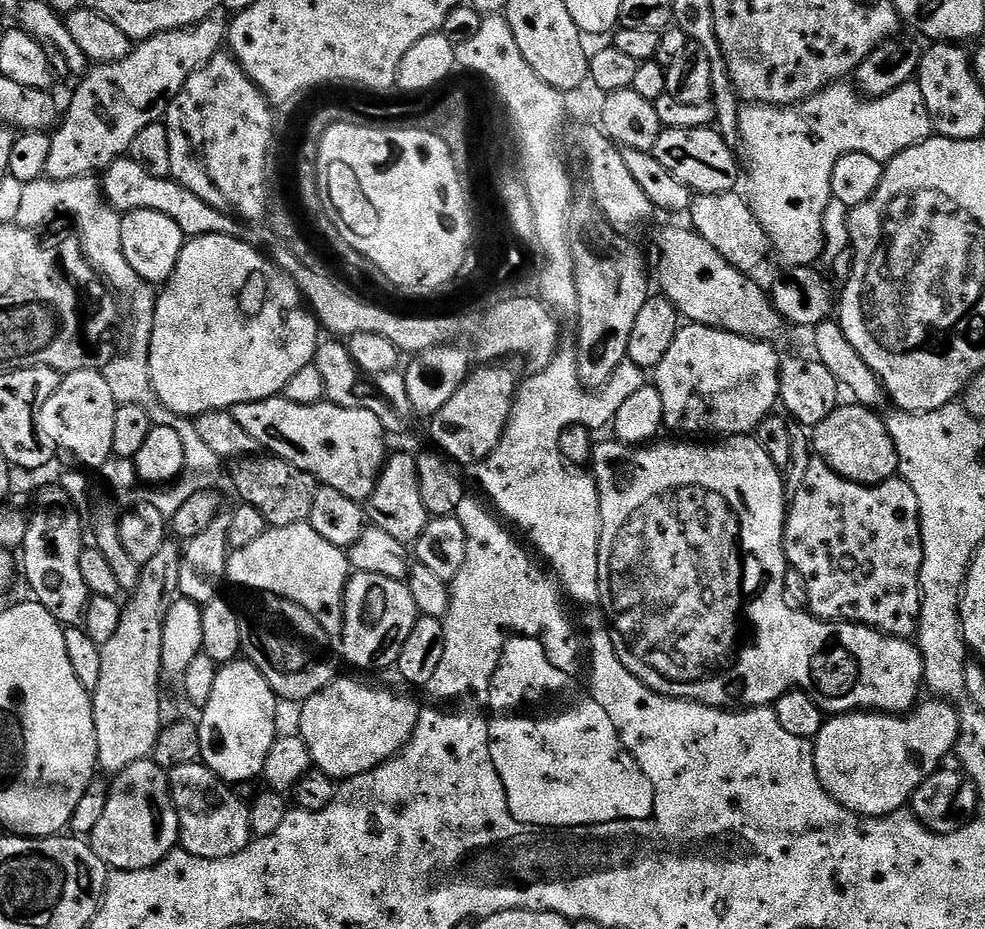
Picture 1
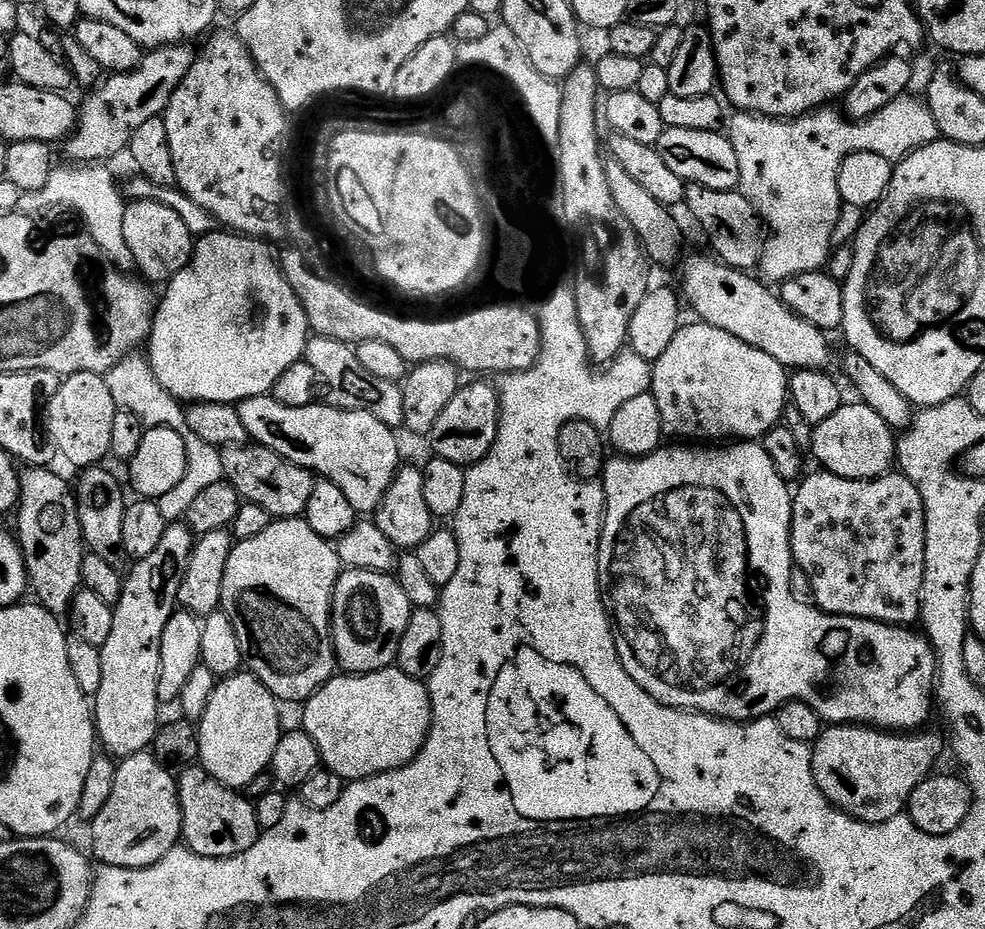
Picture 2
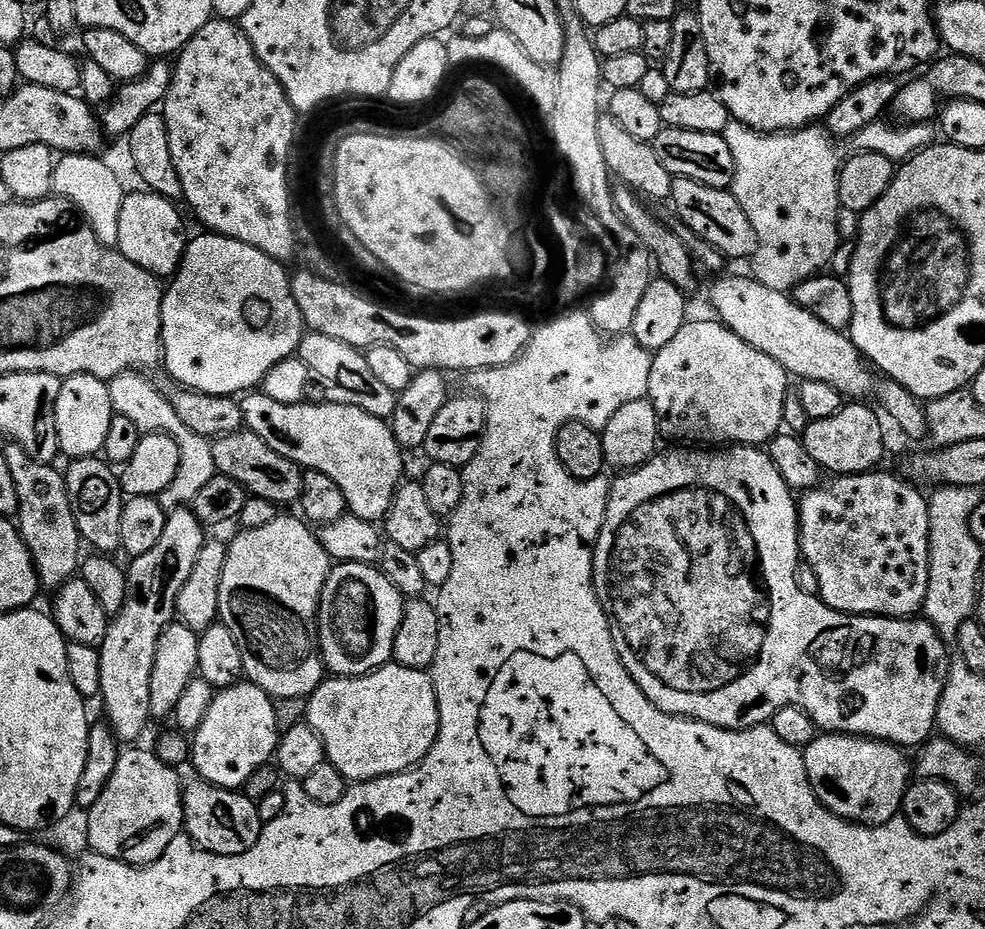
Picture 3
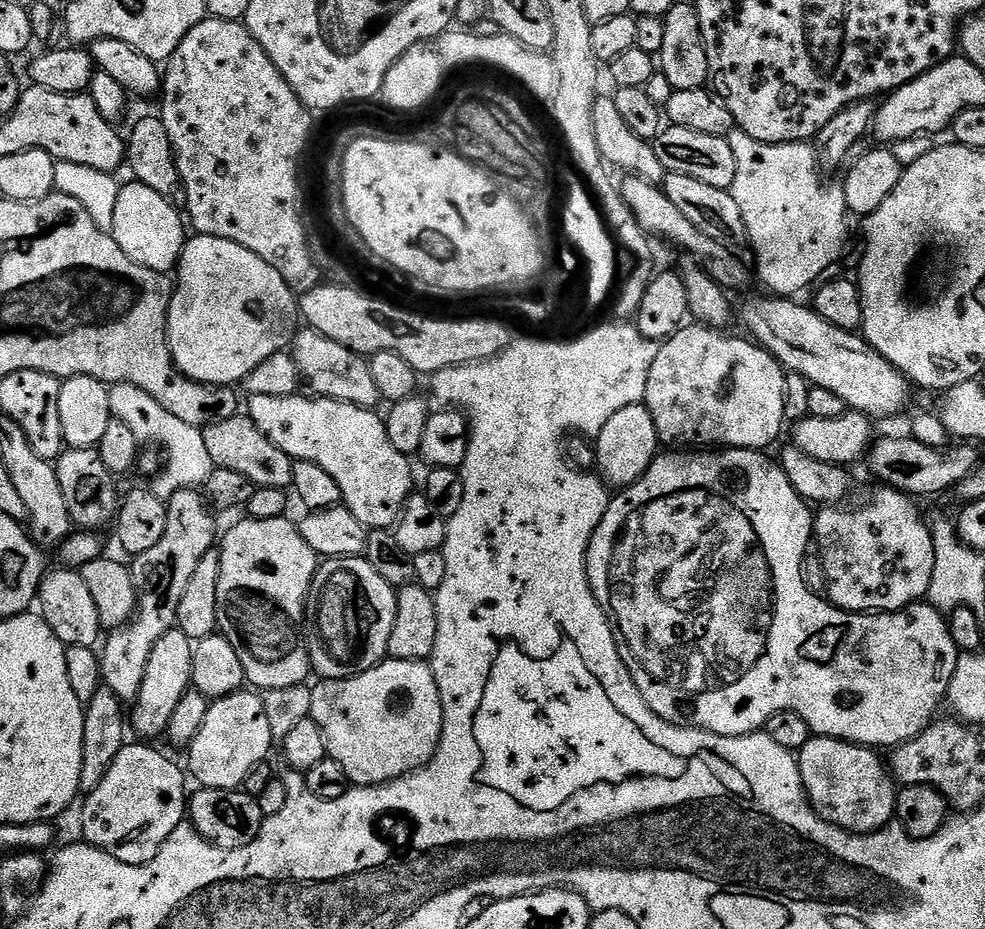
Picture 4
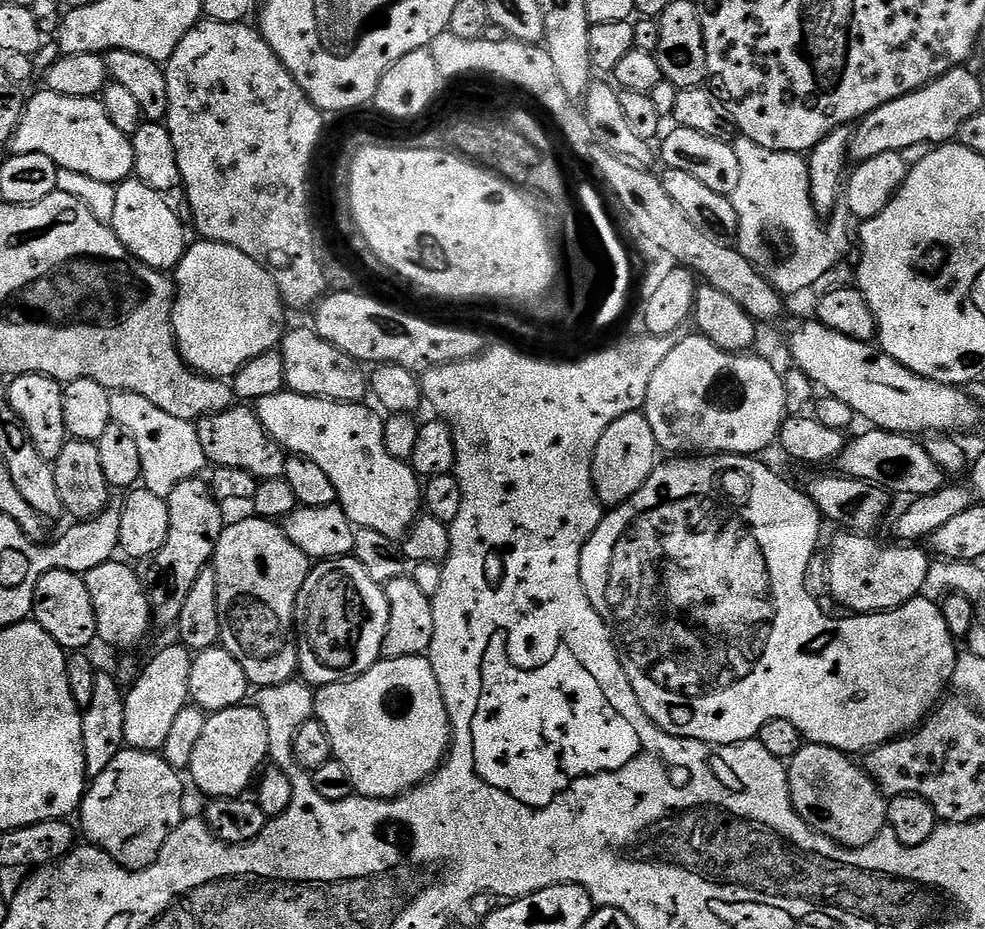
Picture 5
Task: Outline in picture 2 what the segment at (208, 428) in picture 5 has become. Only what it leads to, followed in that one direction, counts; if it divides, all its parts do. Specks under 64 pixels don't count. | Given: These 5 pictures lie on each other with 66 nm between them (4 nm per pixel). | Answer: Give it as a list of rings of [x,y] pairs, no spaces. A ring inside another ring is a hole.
[[[255,442],[231,444],[220,454],[224,480],[236,488],[237,494],[247,503],[262,506],[269,517],[290,520],[303,517],[306,502],[310,500],[313,489],[313,473],[306,468],[282,459],[274,450],[263,448]]]

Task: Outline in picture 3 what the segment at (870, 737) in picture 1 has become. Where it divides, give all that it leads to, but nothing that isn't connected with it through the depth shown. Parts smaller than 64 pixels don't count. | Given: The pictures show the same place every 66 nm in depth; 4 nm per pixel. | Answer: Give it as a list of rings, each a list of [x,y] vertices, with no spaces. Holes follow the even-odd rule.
[[[820,734],[803,749],[806,774],[818,802],[846,822],[875,826],[885,824],[901,815],[900,807],[910,783],[910,760],[897,745],[887,744],[884,740],[869,740],[862,736],[843,734]]]

